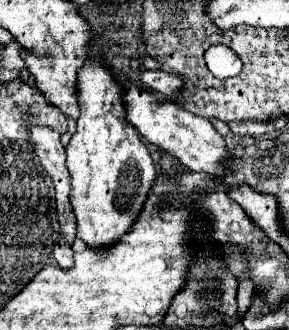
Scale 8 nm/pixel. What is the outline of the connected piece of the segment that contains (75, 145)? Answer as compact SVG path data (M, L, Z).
M89 57L77 73L77 103L81 115L77 119L77 131L67 145L67 169L71 173L71 205L77 217L77 239L85 241L91 251L109 251L125 231L133 227L149 191L157 179L153 159L147 151L139 131L127 121L127 109L123 101L125 93L115 75L103 65L101 57Z

